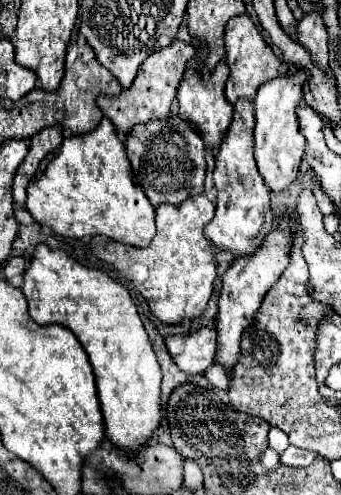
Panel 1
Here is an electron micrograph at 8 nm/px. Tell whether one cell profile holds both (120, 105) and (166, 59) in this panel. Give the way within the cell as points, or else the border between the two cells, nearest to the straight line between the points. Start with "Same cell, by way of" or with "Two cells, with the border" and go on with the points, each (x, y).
Same cell, by way of (143, 83)

